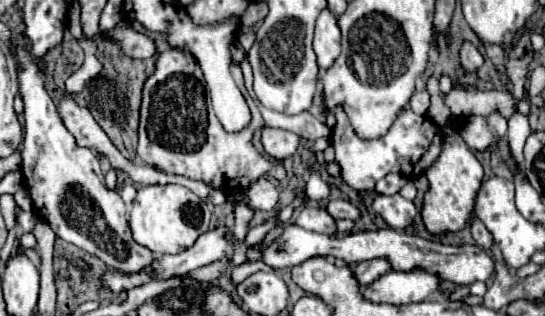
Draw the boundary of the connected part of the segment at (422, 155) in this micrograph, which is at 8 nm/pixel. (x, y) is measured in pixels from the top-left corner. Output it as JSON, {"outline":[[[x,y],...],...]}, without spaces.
{"outline":[[[335,107],[335,119],[337,119],[337,123],[331,129],[331,145],[337,153],[335,161],[341,167],[343,181],[355,191],[373,189],[375,183],[381,177],[385,177],[387,173],[401,173],[407,177],[419,177],[431,167],[431,163],[441,153],[441,145],[443,145],[441,129],[429,117],[415,115],[409,107],[405,107],[399,113],[399,117],[395,119],[395,123],[391,125],[387,135],[373,139],[373,141],[365,141],[355,135],[355,131],[341,107]]]}

